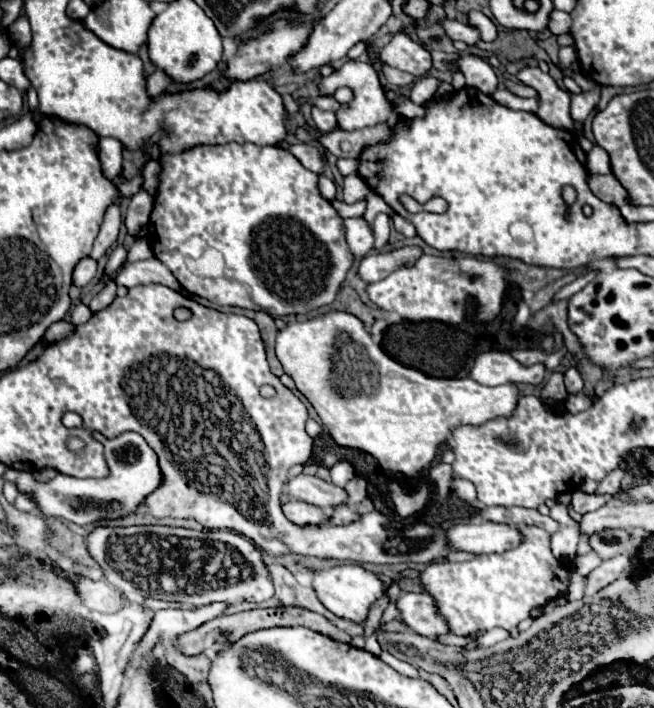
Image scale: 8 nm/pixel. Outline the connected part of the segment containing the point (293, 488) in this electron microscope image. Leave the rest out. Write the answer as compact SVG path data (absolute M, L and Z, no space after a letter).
M299 474L297 478L291 478L285 486L285 492L303 502L311 502L323 510L333 510L341 504L347 504L347 492L345 488L339 488L335 484L329 484L321 478Z

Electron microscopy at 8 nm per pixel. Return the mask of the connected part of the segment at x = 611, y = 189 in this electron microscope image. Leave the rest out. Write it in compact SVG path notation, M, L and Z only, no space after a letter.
M587 172L587 184L599 200L603 200L607 204L615 204L615 206L627 204L627 192L623 190L623 186L619 186L619 182L613 174L601 176L601 174Z

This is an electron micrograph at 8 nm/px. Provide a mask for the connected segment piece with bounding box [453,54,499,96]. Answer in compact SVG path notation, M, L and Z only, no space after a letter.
M459 54L457 60L453 62L453 66L465 76L467 86L491 96L497 88L497 74L491 68L489 62L485 62L483 58L475 56L475 54Z

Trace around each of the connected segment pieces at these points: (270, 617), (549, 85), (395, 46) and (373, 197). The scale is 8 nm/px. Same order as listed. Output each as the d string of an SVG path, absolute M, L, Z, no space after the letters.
M289 606L289 608L265 608L265 610L247 610L247 612L239 612L239 614L229 614L229 616L219 616L203 626L199 626L197 630L193 632L187 632L183 638L179 638L179 646L183 650L183 654L199 654L199 652L205 652L205 650L213 650L213 652L219 652L219 650L225 650L227 646L231 646L233 642L237 642L243 634L249 634L253 630L261 630L261 628L275 628L275 626L305 626L305 628L311 628L319 634L325 634L333 640L339 640L339 642L351 642L351 636L347 632L343 632L341 628L337 628L333 622L329 622L325 616L317 614L317 612L311 612L311 610L305 610L305 608L297 608L297 606Z
M523 68L517 74L517 78L539 92L541 104L539 104L537 116L545 124L561 130L571 130L571 116L569 116L571 92L559 88L557 82L549 74L541 72L539 68Z
M395 34L393 40L379 52L383 64L405 70L423 78L431 70L431 54L421 44L413 42L405 34Z
M373 190L369 192L369 196L367 196L367 212L365 212L365 220L367 222L373 222L375 220L375 216L379 214L379 212L387 212L387 214L391 214L391 216L395 216L395 212L393 212L393 208L379 196L379 194L375 194Z

